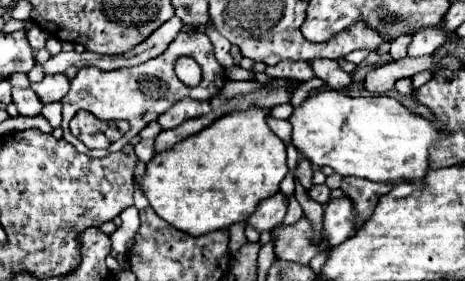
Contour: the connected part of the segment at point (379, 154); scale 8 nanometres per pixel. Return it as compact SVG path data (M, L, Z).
M336 90L318 92L304 100L300 108L294 108L290 116L292 122L292 144L316 166L330 166L342 176L358 176L382 184L424 184L426 172L430 170L428 152L430 146L440 138L448 138L448 132L438 128L434 122L414 114L404 104L392 96L368 96L368 98L350 98Z

